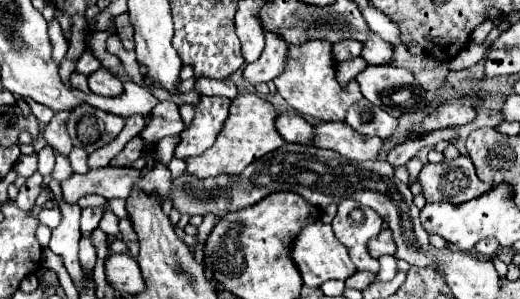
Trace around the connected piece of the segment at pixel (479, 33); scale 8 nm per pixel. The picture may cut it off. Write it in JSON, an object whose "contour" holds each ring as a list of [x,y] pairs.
{"contour":[[[485,21],[482,24],[478,25],[471,34],[471,42],[475,44],[483,44],[486,40],[486,37],[490,31],[494,28],[494,23],[491,21]]]}

